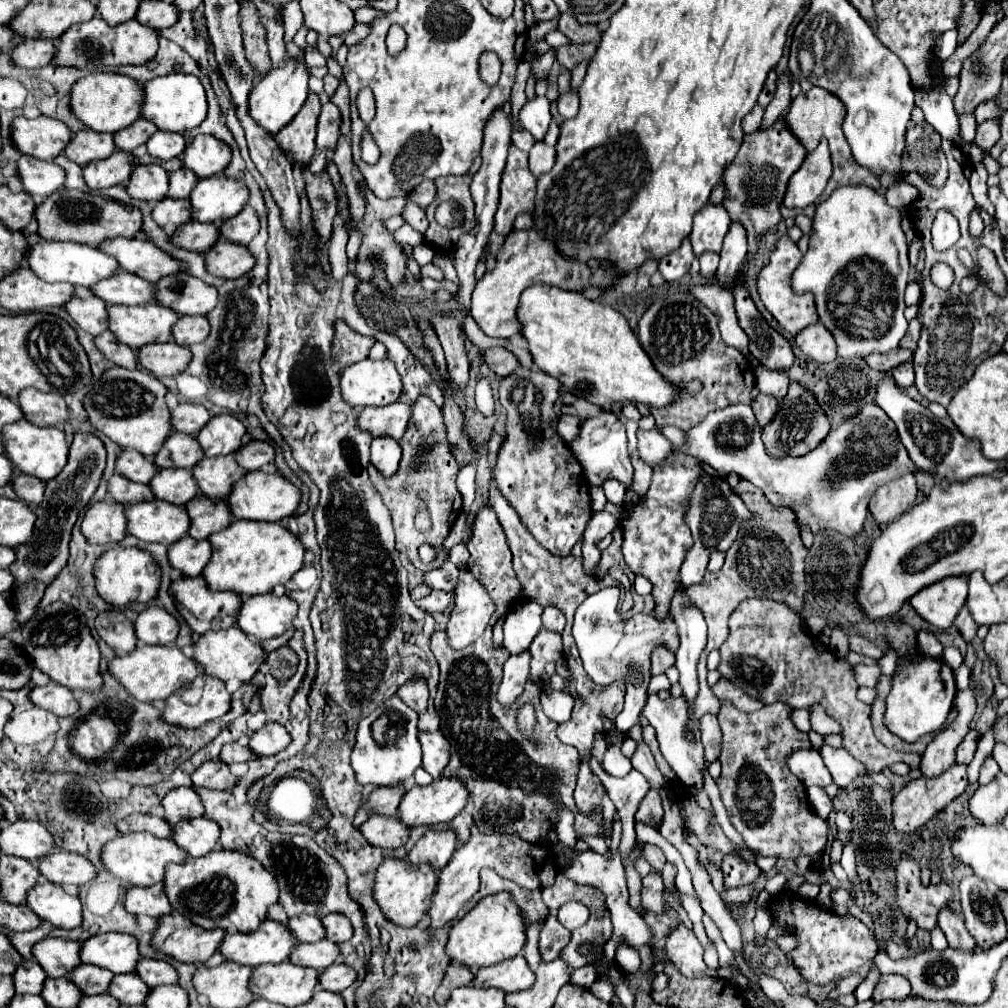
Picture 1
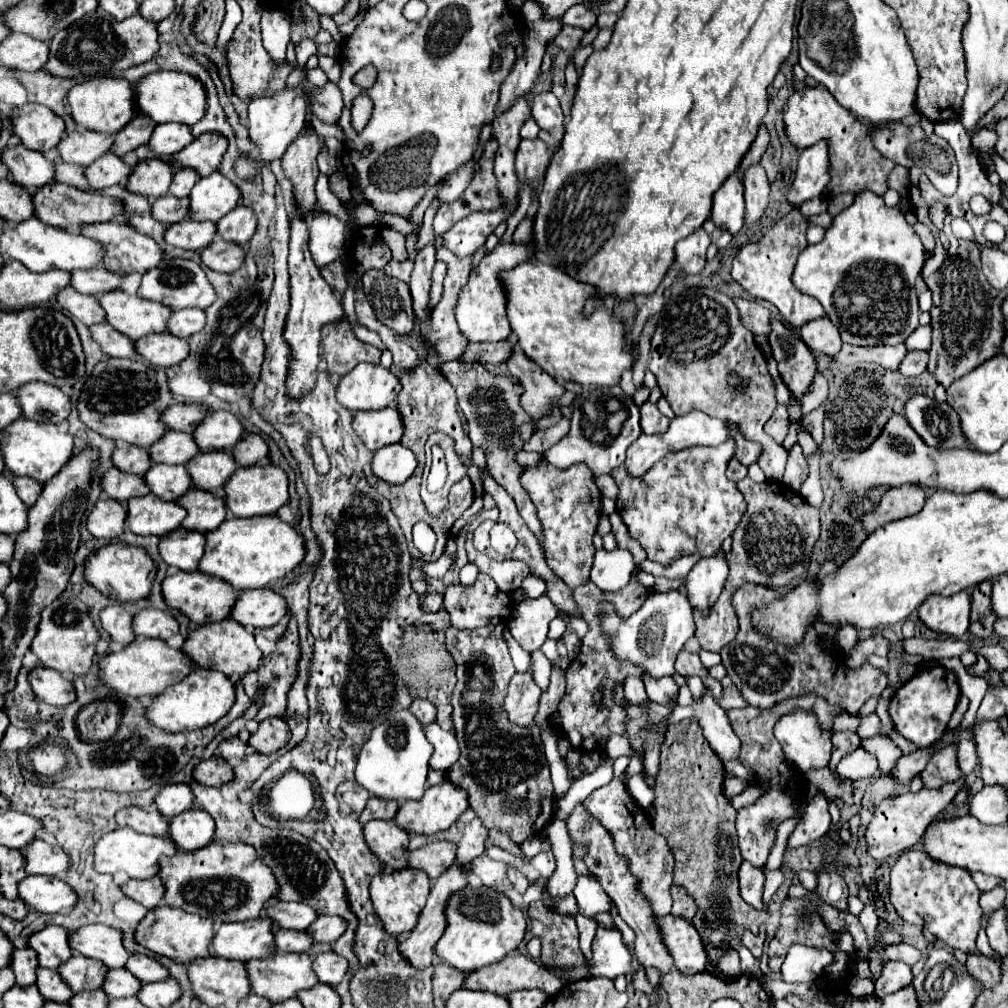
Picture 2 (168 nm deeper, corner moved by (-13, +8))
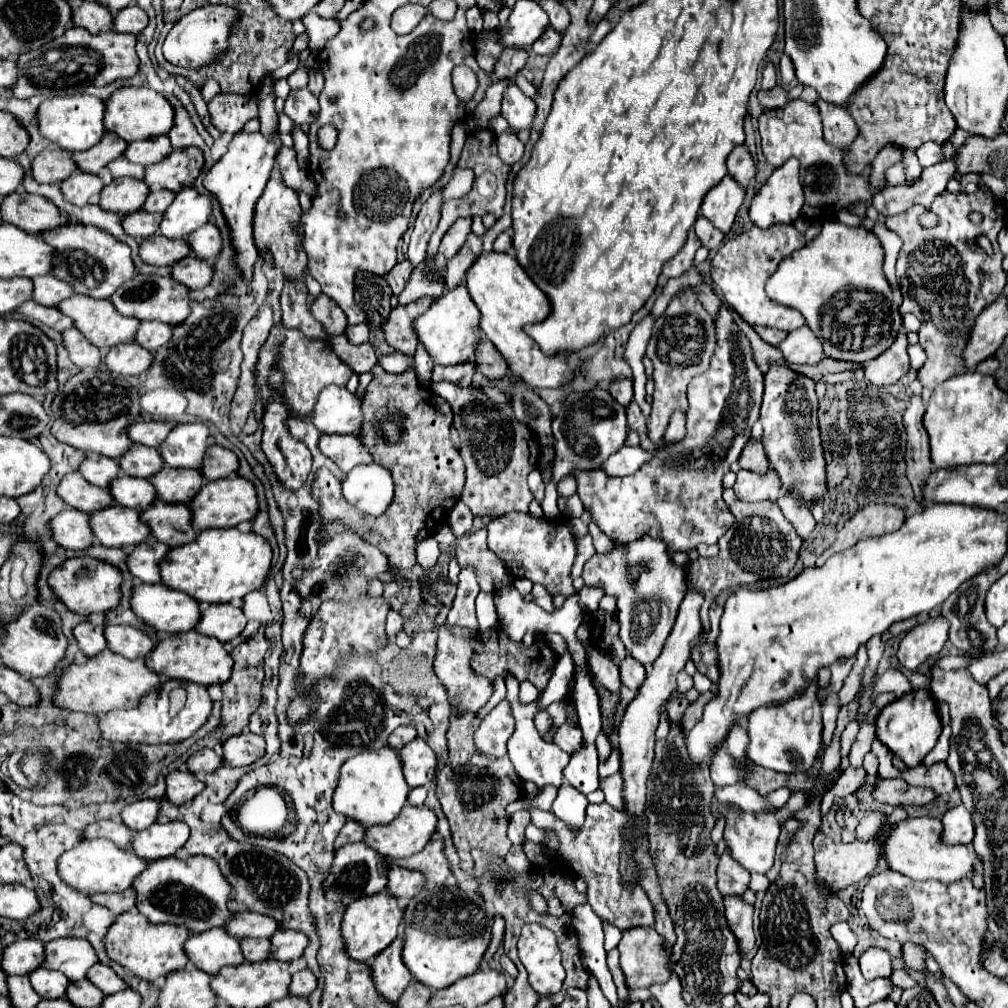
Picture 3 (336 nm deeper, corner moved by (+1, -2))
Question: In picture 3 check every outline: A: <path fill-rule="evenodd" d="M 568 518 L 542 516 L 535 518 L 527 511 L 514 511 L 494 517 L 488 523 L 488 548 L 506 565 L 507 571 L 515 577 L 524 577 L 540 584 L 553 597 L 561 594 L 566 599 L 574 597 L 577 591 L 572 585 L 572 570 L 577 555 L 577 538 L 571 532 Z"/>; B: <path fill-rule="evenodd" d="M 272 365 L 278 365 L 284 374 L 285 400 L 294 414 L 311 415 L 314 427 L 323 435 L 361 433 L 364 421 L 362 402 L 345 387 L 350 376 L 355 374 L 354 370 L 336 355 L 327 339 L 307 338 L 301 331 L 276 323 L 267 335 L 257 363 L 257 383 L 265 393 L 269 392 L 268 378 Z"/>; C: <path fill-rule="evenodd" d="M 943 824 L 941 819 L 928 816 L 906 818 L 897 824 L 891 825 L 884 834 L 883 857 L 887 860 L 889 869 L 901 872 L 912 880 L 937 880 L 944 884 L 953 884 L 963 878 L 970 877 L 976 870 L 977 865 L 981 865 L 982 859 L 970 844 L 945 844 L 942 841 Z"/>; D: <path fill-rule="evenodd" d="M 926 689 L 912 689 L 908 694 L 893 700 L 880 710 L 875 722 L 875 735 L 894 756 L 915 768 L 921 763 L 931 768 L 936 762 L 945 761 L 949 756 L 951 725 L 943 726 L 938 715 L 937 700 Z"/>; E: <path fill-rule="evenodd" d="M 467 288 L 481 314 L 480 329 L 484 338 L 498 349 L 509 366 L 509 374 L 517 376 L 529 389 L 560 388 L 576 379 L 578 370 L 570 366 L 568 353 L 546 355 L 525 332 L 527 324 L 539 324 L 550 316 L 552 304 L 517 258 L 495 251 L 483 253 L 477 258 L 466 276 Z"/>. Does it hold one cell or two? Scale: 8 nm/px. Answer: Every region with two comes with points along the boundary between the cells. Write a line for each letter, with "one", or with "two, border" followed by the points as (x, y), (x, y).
A: one
B: two, border (344, 387), (336, 383), (326, 385), (318, 393), (311, 414)
C: one
D: two, border (943, 726), (937, 740), (923, 757), (922, 762)
E: one

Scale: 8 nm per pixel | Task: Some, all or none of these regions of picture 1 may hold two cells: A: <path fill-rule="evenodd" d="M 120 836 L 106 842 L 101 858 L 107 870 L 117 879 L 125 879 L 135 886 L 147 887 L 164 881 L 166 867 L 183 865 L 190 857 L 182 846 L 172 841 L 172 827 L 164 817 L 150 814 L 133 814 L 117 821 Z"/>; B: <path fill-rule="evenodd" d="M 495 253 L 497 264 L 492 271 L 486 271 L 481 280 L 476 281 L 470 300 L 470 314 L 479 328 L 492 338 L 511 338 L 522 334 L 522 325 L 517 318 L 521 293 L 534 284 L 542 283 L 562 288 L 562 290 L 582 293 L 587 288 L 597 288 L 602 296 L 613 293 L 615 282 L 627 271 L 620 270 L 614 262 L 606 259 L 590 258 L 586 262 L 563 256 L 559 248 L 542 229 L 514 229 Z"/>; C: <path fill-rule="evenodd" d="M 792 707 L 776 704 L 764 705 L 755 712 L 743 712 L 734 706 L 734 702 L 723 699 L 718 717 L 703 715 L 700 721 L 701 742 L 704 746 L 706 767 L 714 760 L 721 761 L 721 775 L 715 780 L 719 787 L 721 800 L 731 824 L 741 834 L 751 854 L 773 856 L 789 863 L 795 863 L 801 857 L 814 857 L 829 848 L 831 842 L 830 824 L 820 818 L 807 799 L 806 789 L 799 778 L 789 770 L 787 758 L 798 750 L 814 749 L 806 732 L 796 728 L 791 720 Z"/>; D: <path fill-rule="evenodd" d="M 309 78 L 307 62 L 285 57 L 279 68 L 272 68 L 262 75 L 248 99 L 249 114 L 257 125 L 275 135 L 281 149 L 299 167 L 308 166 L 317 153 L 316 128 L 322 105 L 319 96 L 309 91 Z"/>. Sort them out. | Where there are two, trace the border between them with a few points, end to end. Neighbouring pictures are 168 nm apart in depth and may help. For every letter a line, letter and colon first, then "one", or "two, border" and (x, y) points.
A: two, border (120, 835), (133, 831), (148, 831), (159, 837), (171, 838)
B: one
C: two, border (718, 717), (717, 723), (721, 731), (718, 758)
D: two, border (310, 92), (298, 112), (273, 134)

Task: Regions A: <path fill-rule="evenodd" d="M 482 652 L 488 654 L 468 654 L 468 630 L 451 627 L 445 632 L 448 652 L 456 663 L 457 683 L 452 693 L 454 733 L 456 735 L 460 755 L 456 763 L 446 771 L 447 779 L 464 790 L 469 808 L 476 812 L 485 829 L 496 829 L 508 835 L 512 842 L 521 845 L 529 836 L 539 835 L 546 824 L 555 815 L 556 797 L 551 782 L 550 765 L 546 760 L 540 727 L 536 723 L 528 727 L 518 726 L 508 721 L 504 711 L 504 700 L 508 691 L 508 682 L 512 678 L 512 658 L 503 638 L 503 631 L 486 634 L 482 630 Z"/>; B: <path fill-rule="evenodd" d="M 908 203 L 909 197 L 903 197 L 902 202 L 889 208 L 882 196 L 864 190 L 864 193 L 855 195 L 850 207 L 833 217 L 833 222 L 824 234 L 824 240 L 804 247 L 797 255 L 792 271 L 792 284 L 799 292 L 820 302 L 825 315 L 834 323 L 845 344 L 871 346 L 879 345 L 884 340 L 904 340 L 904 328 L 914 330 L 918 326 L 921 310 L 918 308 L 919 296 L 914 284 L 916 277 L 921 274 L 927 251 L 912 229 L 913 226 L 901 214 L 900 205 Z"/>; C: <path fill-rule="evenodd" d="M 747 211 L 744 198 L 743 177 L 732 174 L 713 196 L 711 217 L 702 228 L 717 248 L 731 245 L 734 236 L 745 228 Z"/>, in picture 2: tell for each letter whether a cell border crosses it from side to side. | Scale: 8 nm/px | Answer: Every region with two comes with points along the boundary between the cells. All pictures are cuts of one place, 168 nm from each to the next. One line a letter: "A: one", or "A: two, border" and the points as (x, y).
A: one
B: one
C: two, border (711, 217), (717, 225), (727, 229), (734, 235)

